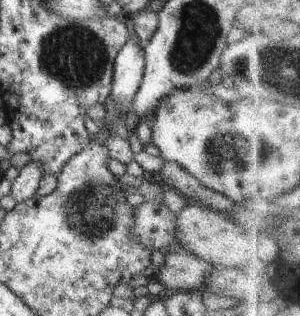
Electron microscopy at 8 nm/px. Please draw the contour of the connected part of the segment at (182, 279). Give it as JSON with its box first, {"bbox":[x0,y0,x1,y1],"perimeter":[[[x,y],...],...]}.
{"bbox":[154,251,216,291],"perimeter":[[[184,251],[166,252],[164,256],[165,261],[157,267],[158,273],[154,280],[166,289],[201,291],[205,279],[216,268],[211,263]]]}

